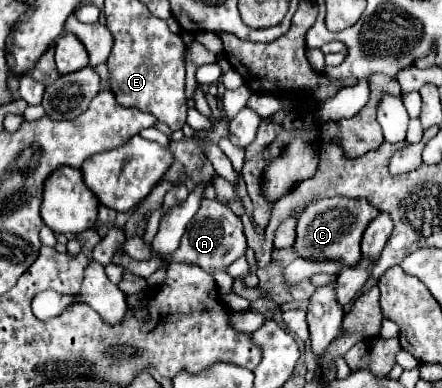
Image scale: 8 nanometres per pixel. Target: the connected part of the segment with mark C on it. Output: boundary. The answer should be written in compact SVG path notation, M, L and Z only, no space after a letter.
M331 197L321 199L309 205L297 219L297 237L293 249L299 257L311 261L325 261L333 259L339 261L343 267L355 267L361 259L361 237L367 225L379 215L367 199L349 199L349 197Z

